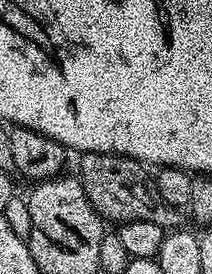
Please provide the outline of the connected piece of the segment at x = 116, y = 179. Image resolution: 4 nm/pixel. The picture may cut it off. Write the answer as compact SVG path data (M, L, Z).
M93 151L83 152L79 159L80 184L90 205L100 214L101 219L113 225L130 221L154 221L154 225L165 229L180 229L185 226L185 212L162 201L153 172L145 164L138 162L137 159L131 159L129 155L111 155Z

